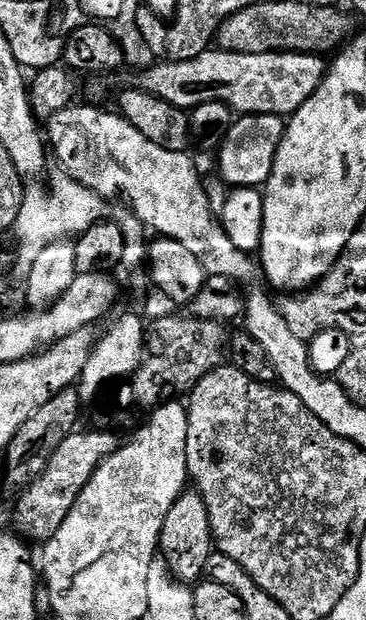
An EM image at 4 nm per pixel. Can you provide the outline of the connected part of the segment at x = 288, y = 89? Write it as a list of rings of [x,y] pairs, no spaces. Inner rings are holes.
[[[208,49],[200,57],[188,61],[158,61],[153,67],[145,68],[144,89],[166,103],[183,109],[204,105],[208,101],[227,103],[230,110],[243,115],[294,115],[312,93],[322,84],[328,70],[328,63],[321,54],[305,55],[302,51],[269,51],[268,53],[236,53],[221,49]]]

